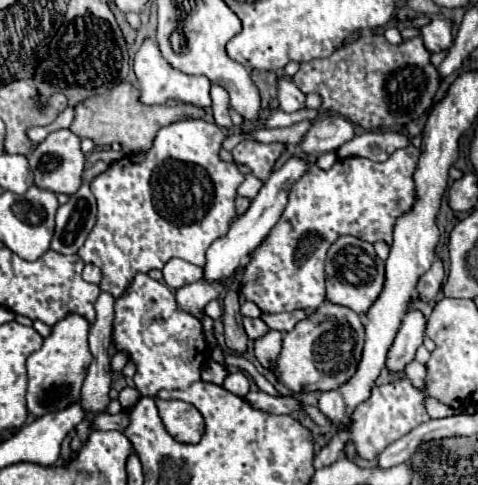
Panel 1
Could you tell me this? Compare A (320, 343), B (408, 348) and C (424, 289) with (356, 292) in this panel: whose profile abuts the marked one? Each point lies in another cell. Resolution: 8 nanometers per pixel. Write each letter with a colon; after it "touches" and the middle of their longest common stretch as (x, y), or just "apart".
A: touches (345, 306)
B: apart
C: apart

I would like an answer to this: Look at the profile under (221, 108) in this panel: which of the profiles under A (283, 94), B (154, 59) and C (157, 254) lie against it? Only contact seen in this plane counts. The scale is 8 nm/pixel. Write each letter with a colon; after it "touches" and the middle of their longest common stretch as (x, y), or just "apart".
A: apart
B: touches (211, 95)
C: touches (219, 126)

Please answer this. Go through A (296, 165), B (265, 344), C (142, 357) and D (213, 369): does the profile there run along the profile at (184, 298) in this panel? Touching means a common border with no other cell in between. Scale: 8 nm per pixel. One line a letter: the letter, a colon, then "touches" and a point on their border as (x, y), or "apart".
A: touches (217, 280)
B: apart
C: touches (185, 309)
D: apart

